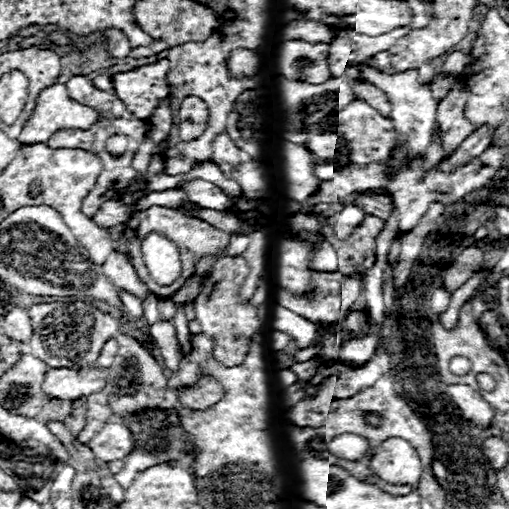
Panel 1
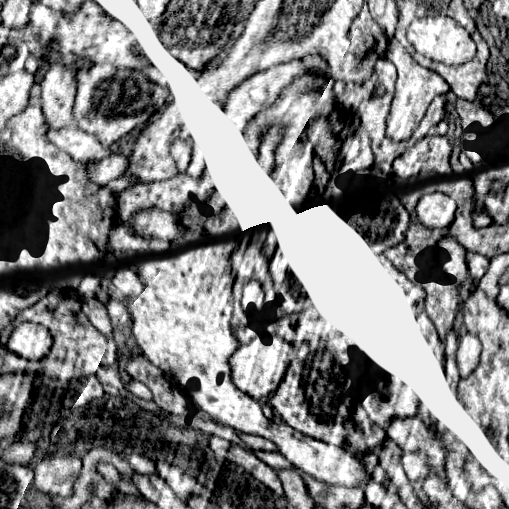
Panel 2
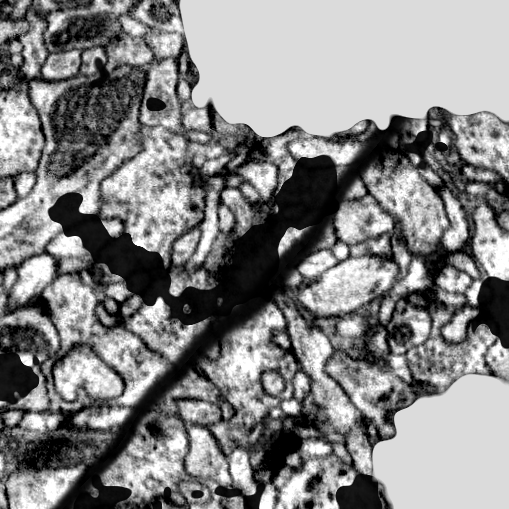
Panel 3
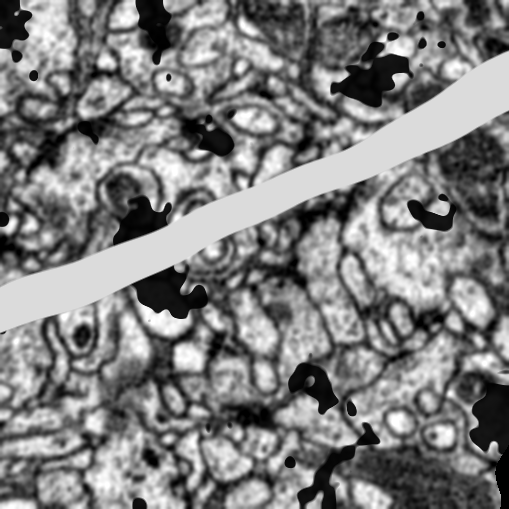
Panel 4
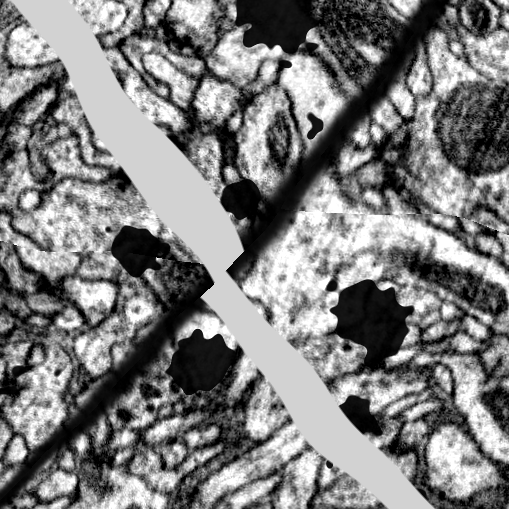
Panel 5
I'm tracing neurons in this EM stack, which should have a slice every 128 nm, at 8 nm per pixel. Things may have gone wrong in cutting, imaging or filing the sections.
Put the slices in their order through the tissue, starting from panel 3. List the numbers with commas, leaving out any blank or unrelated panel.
3, 4, 1, 2, 5

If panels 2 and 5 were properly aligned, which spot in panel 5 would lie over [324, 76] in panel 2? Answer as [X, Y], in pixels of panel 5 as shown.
[248, 97]

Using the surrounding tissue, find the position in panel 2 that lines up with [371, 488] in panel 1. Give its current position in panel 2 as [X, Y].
[14, 319]

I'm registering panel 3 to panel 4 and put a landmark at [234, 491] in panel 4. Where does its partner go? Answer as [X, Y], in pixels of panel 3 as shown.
[225, 469]

